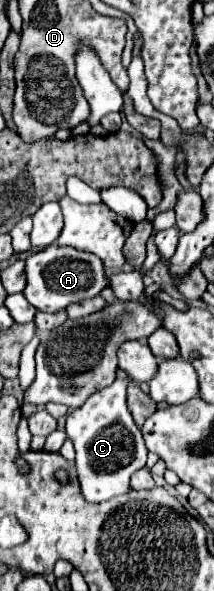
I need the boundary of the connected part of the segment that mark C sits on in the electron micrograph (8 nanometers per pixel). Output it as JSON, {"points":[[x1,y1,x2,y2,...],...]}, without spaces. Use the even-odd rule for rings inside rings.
{"points":[[117,378,111,386,93,394,89,402,67,416,67,436,73,440,75,446,79,484,87,502,105,502,113,496,127,494,131,490,131,474,143,468,147,462,143,434,135,426,125,404,127,384,129,378]]}

